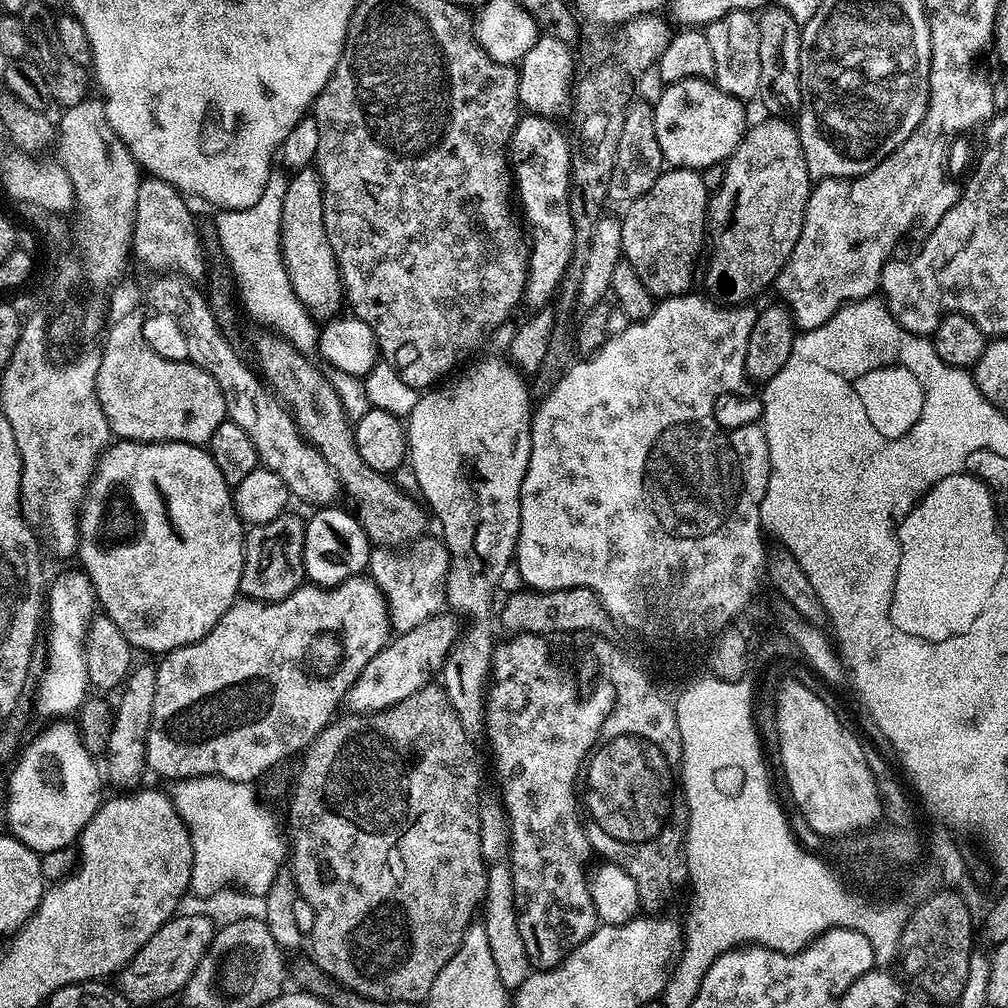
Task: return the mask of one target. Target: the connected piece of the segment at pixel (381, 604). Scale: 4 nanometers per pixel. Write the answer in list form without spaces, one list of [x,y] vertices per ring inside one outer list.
[[[361,574],[332,588],[332,616],[342,617],[339,631],[348,642],[348,664],[343,664],[344,672],[340,671],[340,688],[349,688],[362,668],[390,641],[388,607],[378,585]]]

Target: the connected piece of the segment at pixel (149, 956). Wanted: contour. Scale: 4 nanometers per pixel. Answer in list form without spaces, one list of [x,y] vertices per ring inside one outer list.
[[[200,914],[189,917],[173,916],[165,920],[164,925],[138,950],[138,954],[125,968],[119,969],[118,990],[134,1006],[152,1004],[163,996],[179,993],[188,984],[188,979],[198,970],[198,962],[206,954],[210,942],[215,938],[218,929],[211,918]]]

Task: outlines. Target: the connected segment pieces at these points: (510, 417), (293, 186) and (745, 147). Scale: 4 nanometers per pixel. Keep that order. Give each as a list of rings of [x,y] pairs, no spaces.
[[[507,359],[484,360],[481,364],[466,369],[464,377],[457,384],[441,383],[431,390],[425,391],[407,417],[408,456],[410,457],[410,464],[412,460],[412,472],[416,475],[417,486],[420,487],[421,494],[419,493],[419,495],[423,497],[426,504],[426,499],[428,499],[429,505],[427,504],[427,507],[430,512],[430,507],[432,507],[433,514],[440,519],[440,528],[444,531],[442,540],[451,553],[450,572],[453,577],[454,575],[468,576],[471,572],[476,572],[478,583],[495,585],[499,581],[500,575],[513,563],[516,554],[516,540],[520,536],[520,491],[532,449],[532,417],[534,415],[533,405],[528,405],[528,388],[524,385],[523,379],[525,377]]]
[[[313,167],[297,169],[289,177],[280,211],[280,252],[295,296],[310,312],[330,316],[339,311],[344,295],[337,260],[325,234],[322,196],[320,178]]]
[[[764,118],[761,124],[756,124],[747,129],[743,138],[740,140],[738,147],[732,151],[728,157],[724,167],[724,175],[721,177],[718,187],[709,195],[708,208],[706,211],[706,228],[710,233],[710,244],[712,240],[712,253],[708,256],[708,269],[704,272],[704,284],[712,292],[721,292],[724,296],[729,296],[732,302],[748,302],[751,296],[756,296],[764,287],[771,285],[775,281],[776,276],[780,273],[784,263],[790,258],[790,254],[794,250],[794,246],[800,237],[800,231],[804,225],[804,211],[808,205],[808,193],[813,189],[813,183],[808,175],[808,163],[804,157],[802,150],[802,142],[800,141],[800,133],[795,127],[792,128],[787,119],[784,118]]]

